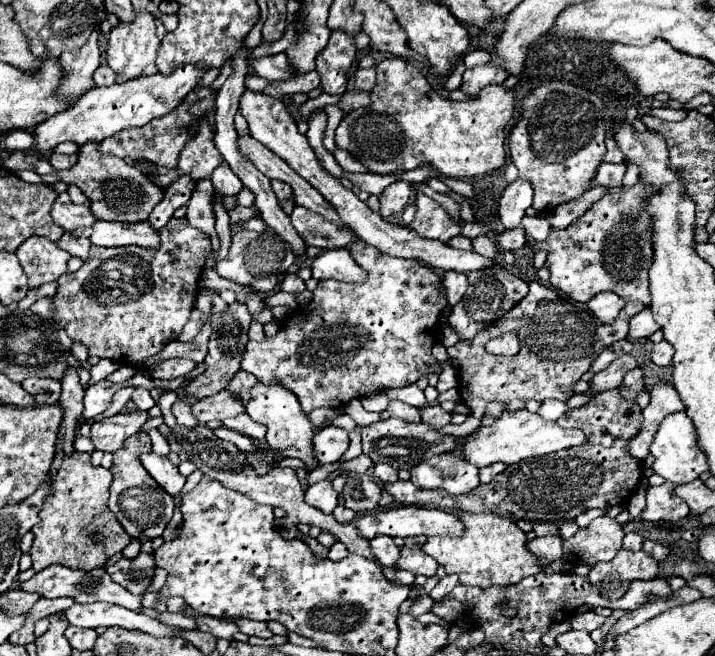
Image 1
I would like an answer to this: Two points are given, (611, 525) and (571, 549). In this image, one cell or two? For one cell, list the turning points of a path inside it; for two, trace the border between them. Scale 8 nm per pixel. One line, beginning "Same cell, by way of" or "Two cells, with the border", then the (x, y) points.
Same cell, by way of (594, 541)

